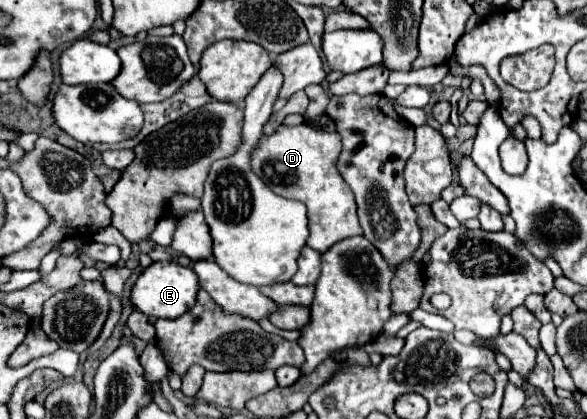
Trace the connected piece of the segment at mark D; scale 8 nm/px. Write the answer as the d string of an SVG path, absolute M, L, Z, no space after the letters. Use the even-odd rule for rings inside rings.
M306 122L292 128L280 126L272 136L262 136L252 152L252 170L274 194L306 204L310 222L308 246L318 252L326 252L344 238L362 236L362 228L356 216L354 192L336 168L340 152L342 140L338 132L316 130Z

